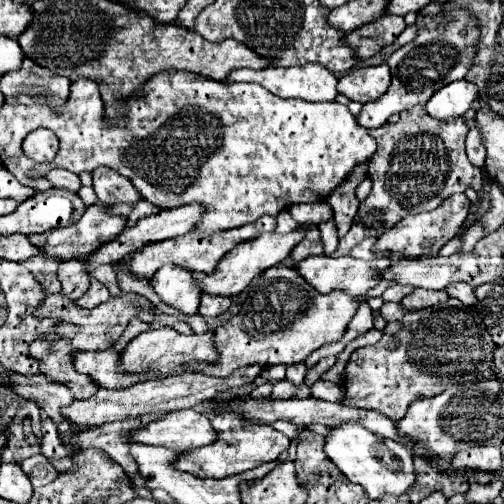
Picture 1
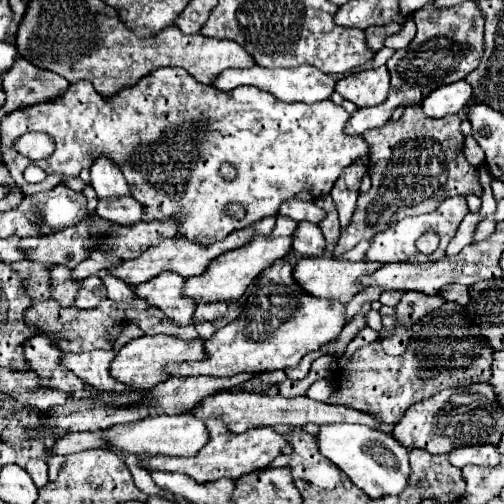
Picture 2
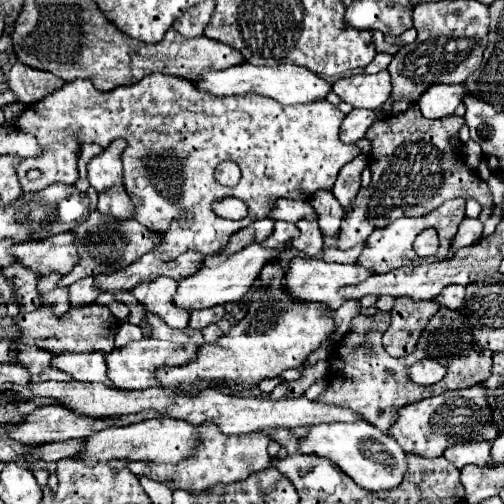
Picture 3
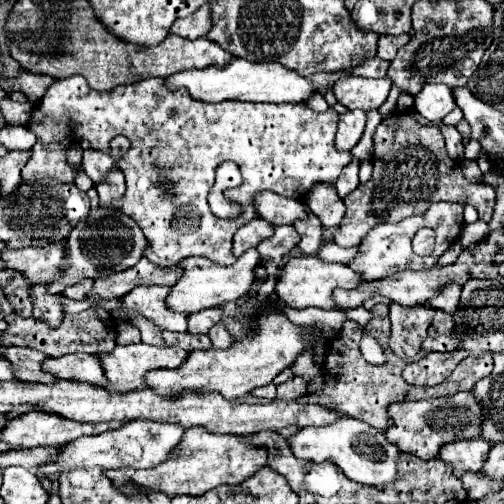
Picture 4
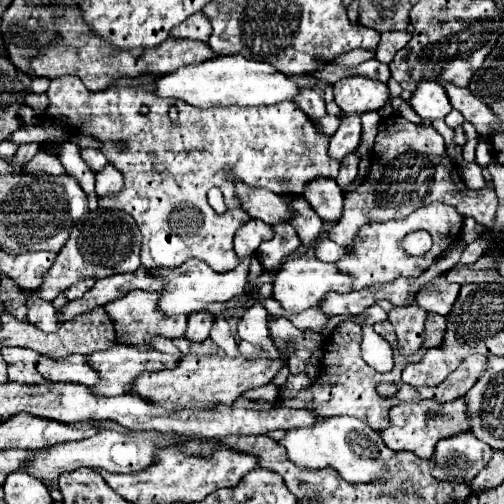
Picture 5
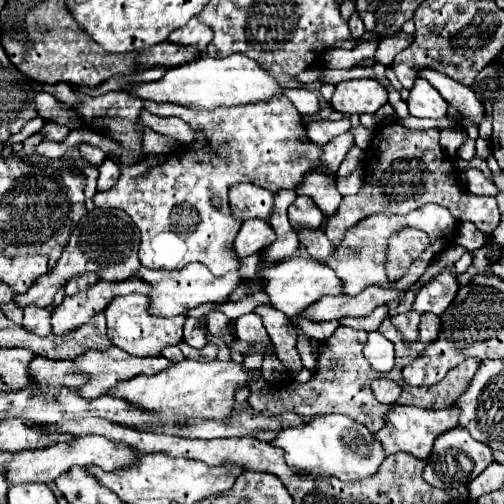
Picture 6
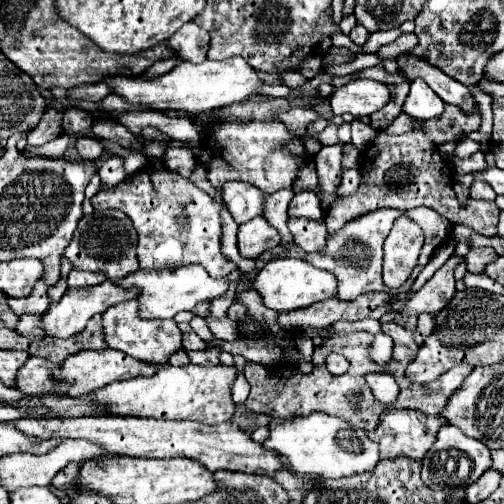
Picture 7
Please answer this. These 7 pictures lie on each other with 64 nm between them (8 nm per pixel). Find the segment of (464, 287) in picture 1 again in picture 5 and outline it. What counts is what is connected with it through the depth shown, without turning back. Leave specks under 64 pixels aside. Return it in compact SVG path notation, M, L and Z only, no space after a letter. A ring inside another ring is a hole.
M438 276L418 292L416 306L424 308L426 312L444 316L452 308L454 300L458 296L458 290L460 290L460 284L450 284L444 276Z

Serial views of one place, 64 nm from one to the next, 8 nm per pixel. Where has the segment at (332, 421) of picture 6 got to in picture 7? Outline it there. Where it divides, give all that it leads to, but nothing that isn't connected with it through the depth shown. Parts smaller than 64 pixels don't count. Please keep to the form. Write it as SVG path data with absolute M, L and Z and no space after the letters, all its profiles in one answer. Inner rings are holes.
M312 412L310 416L294 418L272 418L268 422L270 436L264 440L266 450L274 450L286 468L298 474L310 474L318 478L344 478L360 472L368 472L378 462L378 448L368 440L366 432L352 428L346 420L328 416L322 412Z

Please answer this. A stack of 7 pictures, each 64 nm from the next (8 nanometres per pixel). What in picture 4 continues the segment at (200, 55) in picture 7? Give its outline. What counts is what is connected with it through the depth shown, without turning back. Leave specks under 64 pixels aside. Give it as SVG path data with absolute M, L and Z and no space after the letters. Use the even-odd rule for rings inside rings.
M204 4L202 8L198 8L194 14L176 20L176 24L170 28L172 34L188 38L188 40L196 40L196 38L204 38L210 30L210 12L208 12L208 4Z

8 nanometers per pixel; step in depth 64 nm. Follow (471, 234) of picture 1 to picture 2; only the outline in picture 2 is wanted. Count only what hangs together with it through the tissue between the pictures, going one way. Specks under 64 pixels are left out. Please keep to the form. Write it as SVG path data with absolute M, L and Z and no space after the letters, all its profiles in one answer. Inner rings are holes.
M488 216L488 218L484 218L484 220L478 224L478 228L476 228L474 242L486 240L486 238L488 238L488 236L494 232L494 228L496 228L496 220L494 220L494 216Z

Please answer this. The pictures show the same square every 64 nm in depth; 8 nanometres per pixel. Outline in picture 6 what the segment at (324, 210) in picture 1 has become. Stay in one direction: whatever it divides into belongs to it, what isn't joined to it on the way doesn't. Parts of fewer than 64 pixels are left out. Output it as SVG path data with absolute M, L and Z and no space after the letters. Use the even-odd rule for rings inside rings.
M234 184L228 190L228 202L232 216L240 222L248 218L266 220L272 212L272 192L254 184Z

